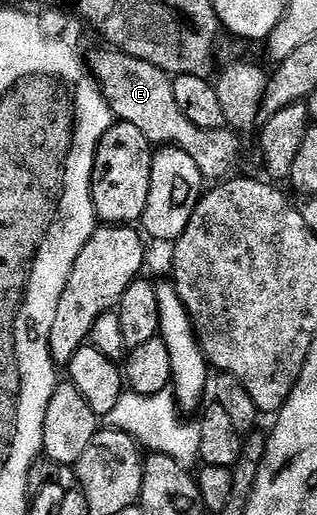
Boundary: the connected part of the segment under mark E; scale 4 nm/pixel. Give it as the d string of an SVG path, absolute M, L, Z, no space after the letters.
M103 46L100 52L89 56L89 67L112 113L120 121L137 126L152 145L177 146L185 150L185 154L189 154L189 158L197 162L201 174L208 181L219 182L234 173L231 171L238 166L239 159L243 156L240 133L227 126L219 129L201 129L194 125L178 106L174 97L172 77L166 72L149 62L141 62L141 58L133 58L110 46Z

